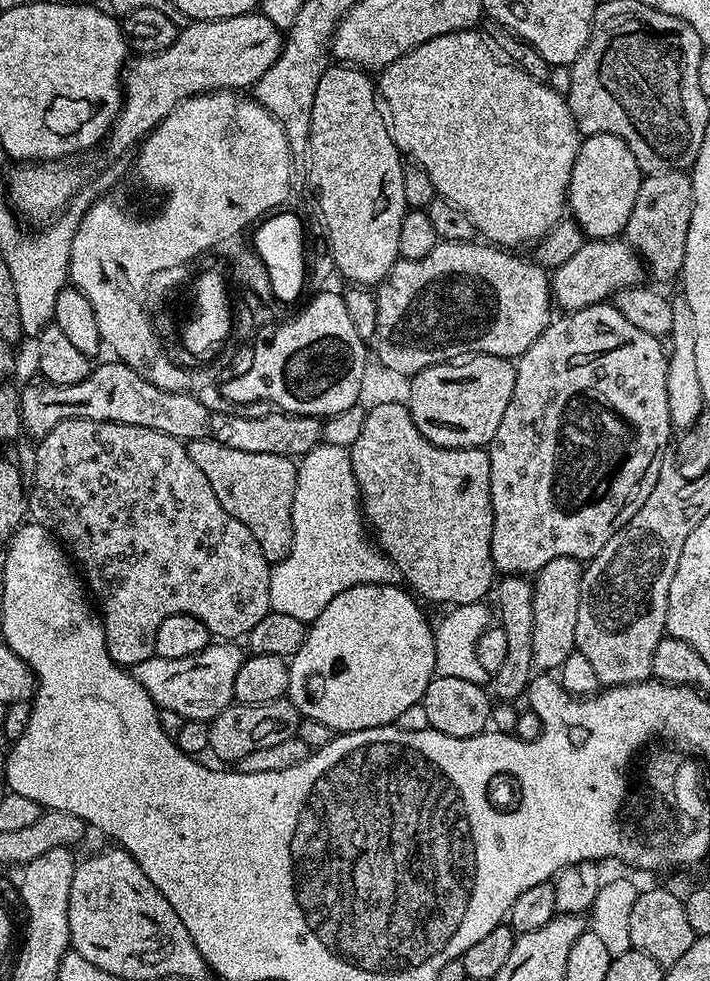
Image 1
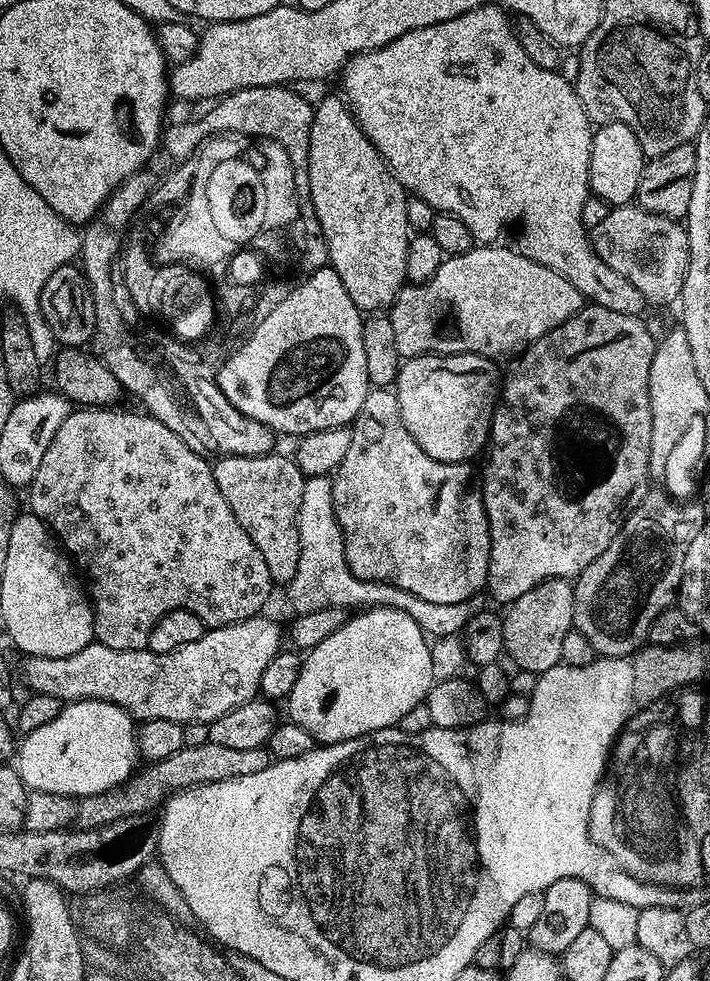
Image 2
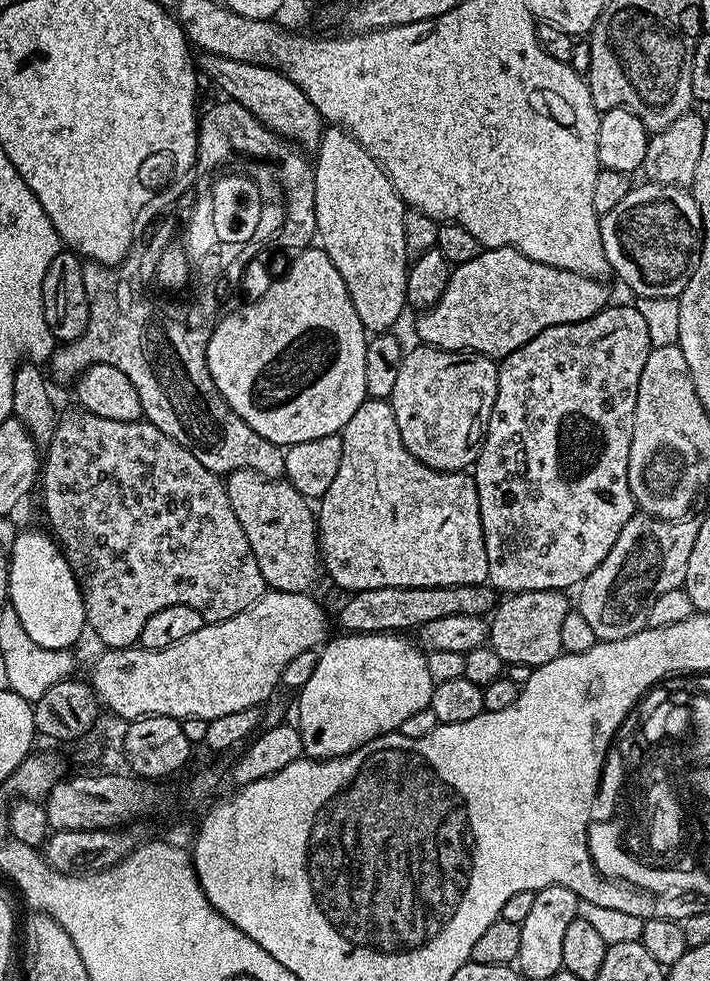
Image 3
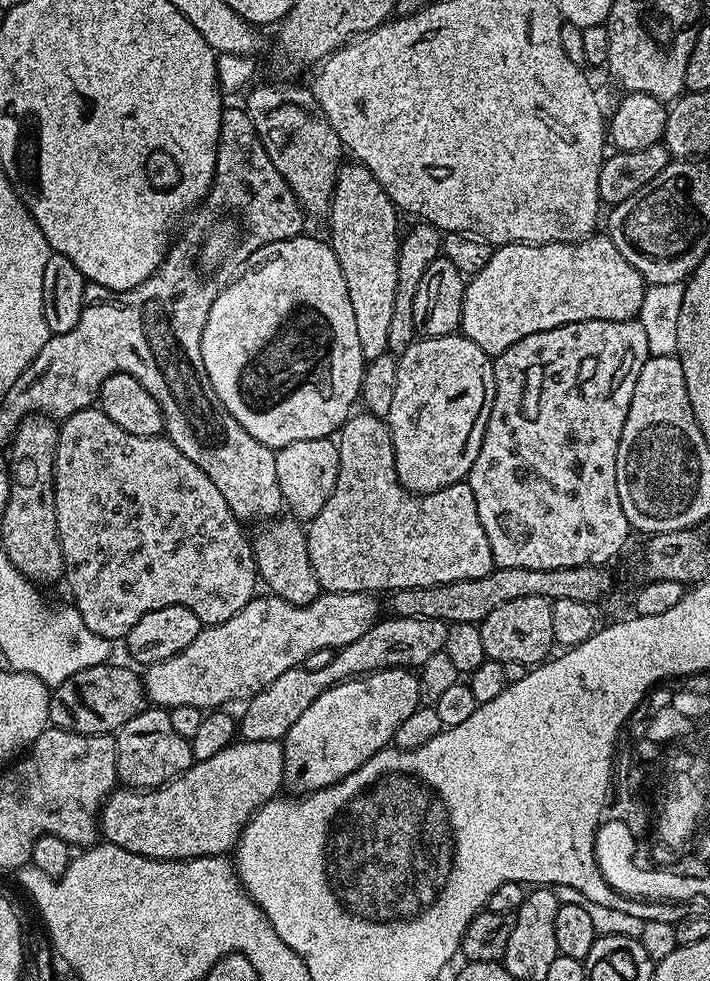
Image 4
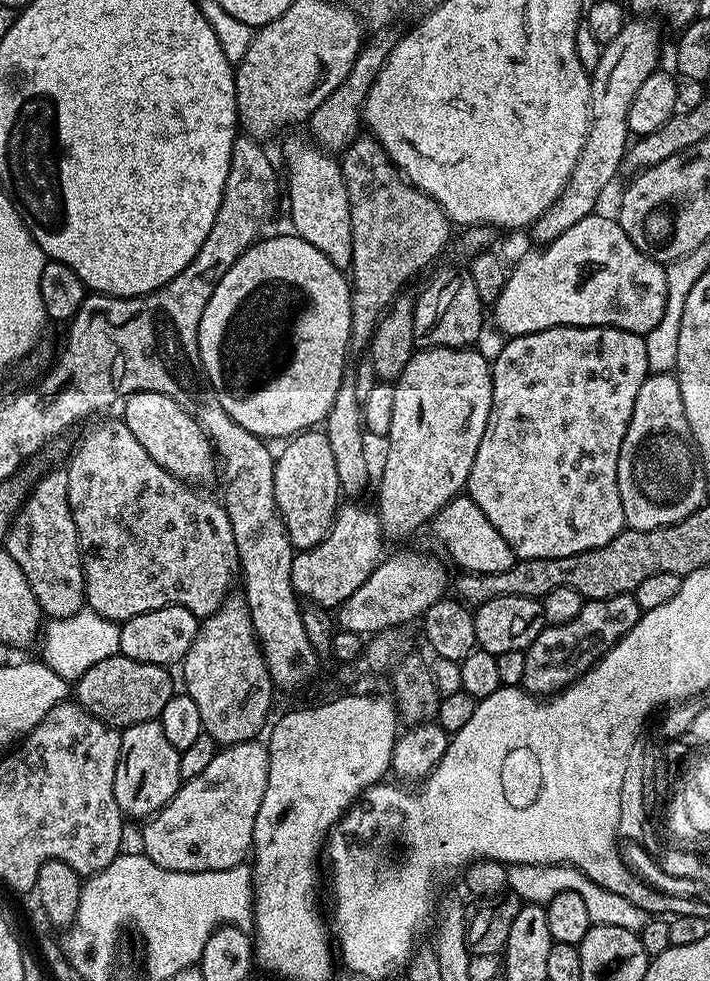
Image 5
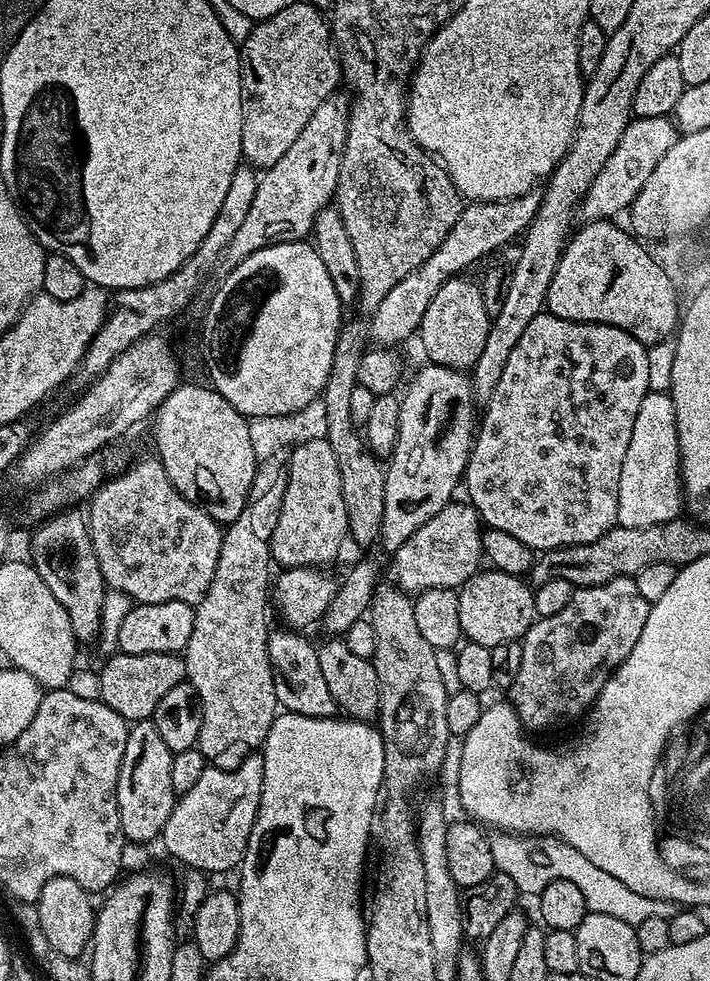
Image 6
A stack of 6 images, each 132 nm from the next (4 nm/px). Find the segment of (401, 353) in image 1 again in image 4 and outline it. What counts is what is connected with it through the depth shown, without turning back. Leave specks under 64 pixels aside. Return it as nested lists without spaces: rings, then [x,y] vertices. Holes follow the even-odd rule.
[[[593,234],[575,244],[502,244],[493,251],[490,262],[465,283],[459,331],[495,358],[530,334],[587,320],[637,319],[645,289],[642,274],[618,254],[618,246],[607,234]]]

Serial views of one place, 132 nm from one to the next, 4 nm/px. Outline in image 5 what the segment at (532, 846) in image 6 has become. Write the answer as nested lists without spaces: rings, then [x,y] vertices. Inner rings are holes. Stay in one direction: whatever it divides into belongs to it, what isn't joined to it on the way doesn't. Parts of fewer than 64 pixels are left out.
[[[514,864],[508,868],[508,888],[518,894],[524,904],[542,904],[547,906],[558,894],[573,892],[586,902],[586,914],[590,914],[592,925],[622,926],[622,930],[630,930],[639,934],[642,926],[650,918],[649,912],[634,906],[630,898],[622,898],[622,894],[614,894],[614,890],[606,890],[595,884],[586,874],[582,874],[571,864]]]

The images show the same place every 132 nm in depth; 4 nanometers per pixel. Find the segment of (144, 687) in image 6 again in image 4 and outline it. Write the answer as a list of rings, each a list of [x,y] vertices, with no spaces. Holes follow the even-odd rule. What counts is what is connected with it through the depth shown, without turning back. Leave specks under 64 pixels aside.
[[[109,662],[78,670],[65,682],[58,684],[49,697],[49,721],[58,728],[70,729],[87,736],[115,734],[123,724],[144,711],[146,697],[144,682],[139,671],[131,672],[120,664]]]

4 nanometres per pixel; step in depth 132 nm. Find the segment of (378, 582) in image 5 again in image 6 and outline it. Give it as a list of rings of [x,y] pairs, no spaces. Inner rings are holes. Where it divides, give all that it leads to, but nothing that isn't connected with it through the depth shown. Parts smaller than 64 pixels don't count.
[[[467,502],[447,504],[426,526],[414,530],[391,557],[394,583],[409,594],[419,594],[432,587],[459,589],[481,567],[483,552],[482,521],[476,509]]]

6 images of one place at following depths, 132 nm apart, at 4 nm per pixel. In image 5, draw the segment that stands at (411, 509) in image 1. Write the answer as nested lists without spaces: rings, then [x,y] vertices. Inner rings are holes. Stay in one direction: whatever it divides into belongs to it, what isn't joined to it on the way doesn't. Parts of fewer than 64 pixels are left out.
[[[461,494],[452,499],[441,512],[430,521],[430,529],[436,535],[438,543],[444,547],[444,552],[465,573],[481,572],[482,574],[498,574],[502,570],[510,570],[516,564],[514,550],[494,530],[494,525],[482,510],[478,510],[476,503],[467,494]],[[341,503],[336,509],[336,517],[332,519],[332,530],[326,534],[326,538],[322,538],[322,542],[313,548],[297,551],[292,557],[290,578],[297,597],[320,608],[339,609],[385,559],[384,543],[386,537],[380,517],[373,509],[371,512],[360,504]]]

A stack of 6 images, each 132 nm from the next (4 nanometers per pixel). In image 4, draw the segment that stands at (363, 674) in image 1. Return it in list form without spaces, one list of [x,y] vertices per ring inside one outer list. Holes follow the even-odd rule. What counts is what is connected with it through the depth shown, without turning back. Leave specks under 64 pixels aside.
[[[407,667],[371,672],[327,689],[320,697],[314,699],[283,736],[284,788],[292,791],[289,792],[292,794],[307,794],[322,790],[354,774],[358,766],[370,762],[374,754],[378,754],[395,741],[398,726],[402,726],[402,722],[406,722],[406,718],[410,718],[410,714],[414,714],[414,710],[421,707],[421,704],[420,677]]]

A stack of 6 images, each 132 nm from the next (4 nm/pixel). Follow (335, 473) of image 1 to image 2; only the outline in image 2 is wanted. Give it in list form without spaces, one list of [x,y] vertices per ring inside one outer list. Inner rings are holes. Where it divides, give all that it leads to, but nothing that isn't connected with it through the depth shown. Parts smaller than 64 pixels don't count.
[[[309,476],[302,486],[302,506],[296,519],[300,535],[298,574],[286,586],[293,613],[313,612],[323,608],[346,608],[364,610],[370,608],[393,608],[402,610],[420,624],[420,629],[429,637],[460,636],[467,623],[475,615],[485,611],[483,595],[466,598],[466,602],[426,602],[410,590],[402,590],[386,582],[374,582],[358,578],[346,562],[346,550],[338,518],[334,514],[332,482],[328,476]]]

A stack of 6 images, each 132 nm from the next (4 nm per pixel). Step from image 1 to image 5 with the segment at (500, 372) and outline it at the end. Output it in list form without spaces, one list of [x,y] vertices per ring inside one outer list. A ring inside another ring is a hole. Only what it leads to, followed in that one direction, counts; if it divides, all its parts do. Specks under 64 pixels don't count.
[[[475,347],[466,348],[425,348],[413,352],[410,362],[406,362],[406,370],[394,382],[394,414],[390,417],[390,430],[386,437],[388,453],[384,456],[384,469],[380,472],[380,508],[378,515],[380,525],[385,537],[408,536],[416,532],[420,527],[427,525],[438,515],[444,507],[456,496],[465,491],[468,479],[470,478],[470,466],[474,466],[474,454],[478,454],[478,442],[482,442],[482,434],[486,430],[486,422],[490,418],[490,406],[492,405],[492,366],[489,357],[482,353],[475,352]]]

